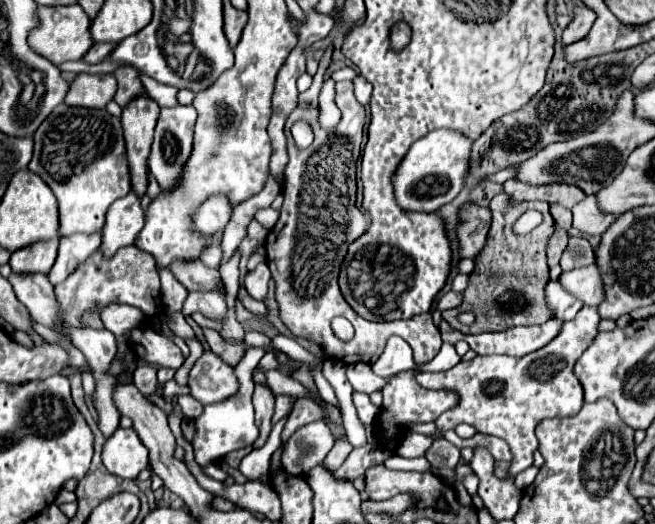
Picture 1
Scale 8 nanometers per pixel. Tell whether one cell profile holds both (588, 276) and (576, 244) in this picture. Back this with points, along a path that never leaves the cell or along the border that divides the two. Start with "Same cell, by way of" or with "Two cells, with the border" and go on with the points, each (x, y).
Two cells, with the border (562, 272), (567, 272), (576, 268), (586, 267), (595, 264)

